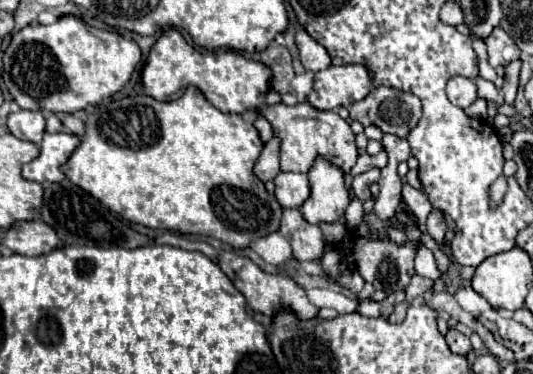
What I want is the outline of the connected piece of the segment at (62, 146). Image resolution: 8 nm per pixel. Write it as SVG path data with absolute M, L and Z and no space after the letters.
M44 133L40 155L22 167L22 177L36 183L60 183L60 179L64 179L60 165L68 161L68 155L72 155L76 143L80 143L80 139L72 133Z

